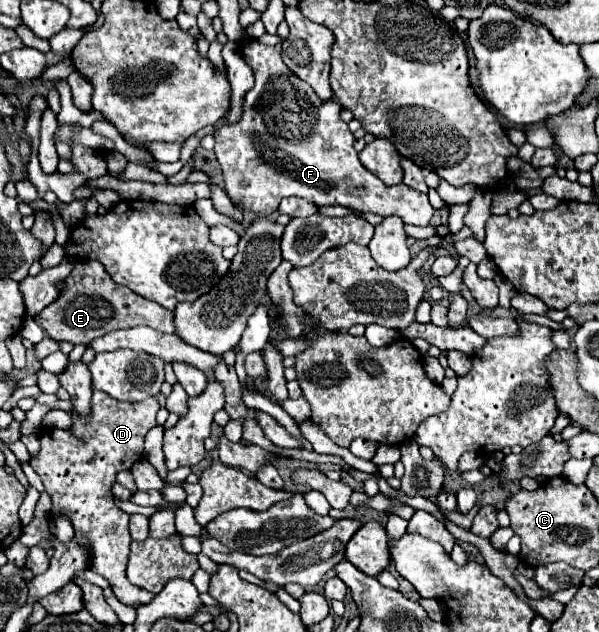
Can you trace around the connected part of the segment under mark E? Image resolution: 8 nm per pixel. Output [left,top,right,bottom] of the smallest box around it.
[40,261,174,345]

